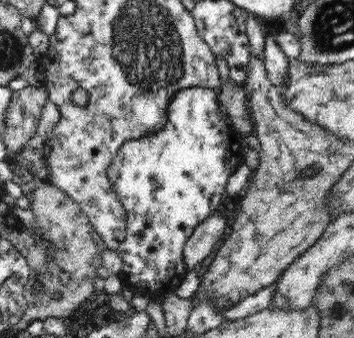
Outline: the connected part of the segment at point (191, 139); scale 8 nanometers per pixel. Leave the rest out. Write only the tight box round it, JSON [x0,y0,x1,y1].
[111,88,245,299]

